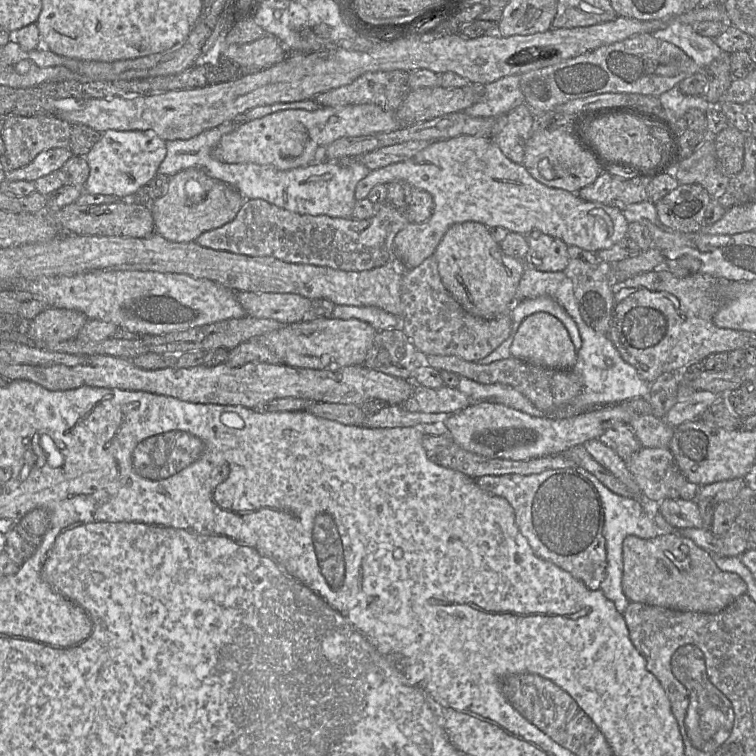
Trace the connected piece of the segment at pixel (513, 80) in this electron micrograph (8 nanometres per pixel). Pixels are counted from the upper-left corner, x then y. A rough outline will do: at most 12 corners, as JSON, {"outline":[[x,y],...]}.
{"outline":[[520,75],[484,85],[462,112],[499,117],[524,103]]}

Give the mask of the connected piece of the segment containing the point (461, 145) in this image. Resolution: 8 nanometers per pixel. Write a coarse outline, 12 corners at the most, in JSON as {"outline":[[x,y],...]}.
{"outline":[[487,137],[432,142],[355,188],[405,181],[431,217],[393,242],[407,270],[455,223],[597,253],[622,211],[535,180]]}

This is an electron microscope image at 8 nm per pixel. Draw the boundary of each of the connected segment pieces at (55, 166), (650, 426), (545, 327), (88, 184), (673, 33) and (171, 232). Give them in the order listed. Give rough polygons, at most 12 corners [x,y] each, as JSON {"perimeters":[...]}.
{"perimeters":[[[69,148],[39,153],[28,165],[4,174],[9,181],[35,182],[60,170]],[[653,415],[630,424],[643,447],[668,448],[674,427]],[[545,312],[521,323],[514,358],[559,370],[577,355],[563,323]],[[106,130],[85,156],[86,193],[126,200],[157,173],[165,140]],[[671,20],[654,37],[705,68],[722,54],[714,39]],[[182,170],[151,205],[155,233],[195,241],[231,222],[238,191]]]}

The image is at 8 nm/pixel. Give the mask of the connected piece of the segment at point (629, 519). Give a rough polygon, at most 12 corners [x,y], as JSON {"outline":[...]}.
{"outline":[[589,471],[605,516],[607,567],[600,590],[622,614],[623,540],[661,535],[653,508],[609,490]]}

